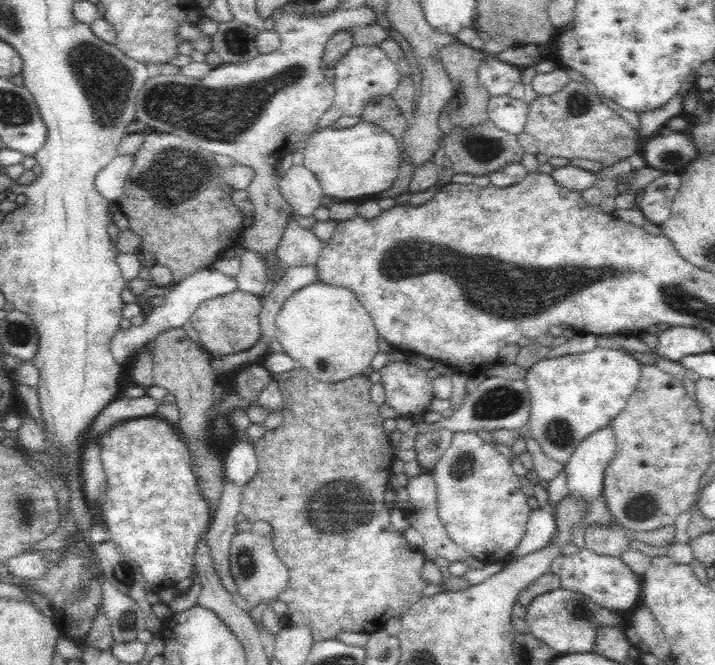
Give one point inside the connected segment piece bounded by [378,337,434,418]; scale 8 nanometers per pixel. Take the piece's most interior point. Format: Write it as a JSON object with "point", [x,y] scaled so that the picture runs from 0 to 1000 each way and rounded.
{"point":[572,588]}

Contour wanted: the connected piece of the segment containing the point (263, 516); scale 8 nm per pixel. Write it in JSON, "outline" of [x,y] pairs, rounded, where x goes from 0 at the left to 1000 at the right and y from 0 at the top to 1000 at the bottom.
{"outline":[[[417,550],[404,558],[382,565],[382,574],[392,582],[394,597],[397,597],[397,611],[393,617],[396,633],[387,644],[373,645],[366,659],[354,663],[361,698],[358,716],[344,731],[338,731],[336,770],[351,788],[359,782],[372,782],[380,791],[376,805],[380,820],[406,862],[403,884],[386,902],[403,908],[403,917],[397,928],[401,929],[400,938],[431,940],[436,946],[439,965],[469,961],[476,950],[517,952],[530,949],[537,943],[540,932],[562,926],[576,908],[589,902],[589,892],[599,880],[599,875],[589,866],[590,853],[596,844],[592,829],[573,818],[564,802],[551,794],[544,777],[545,759],[537,753],[551,692],[548,668],[534,642],[538,629],[531,623],[529,608],[520,603],[517,594],[520,574],[506,561],[477,574],[456,576],[432,565],[428,556]]]}

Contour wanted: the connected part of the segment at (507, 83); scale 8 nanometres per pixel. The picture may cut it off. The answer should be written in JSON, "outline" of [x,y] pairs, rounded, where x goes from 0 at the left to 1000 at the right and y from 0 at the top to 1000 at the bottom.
{"outline":[[[678,86],[669,99],[669,116],[677,125],[687,144],[710,143],[719,128],[729,123],[727,111],[731,102]]]}

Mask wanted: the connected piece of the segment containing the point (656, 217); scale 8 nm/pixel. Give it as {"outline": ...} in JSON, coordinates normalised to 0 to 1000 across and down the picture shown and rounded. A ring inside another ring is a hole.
{"outline":[[[931,260],[917,268],[901,283],[901,292],[892,307],[903,328],[915,337],[924,338],[938,323],[941,298],[951,283],[950,260]]]}

